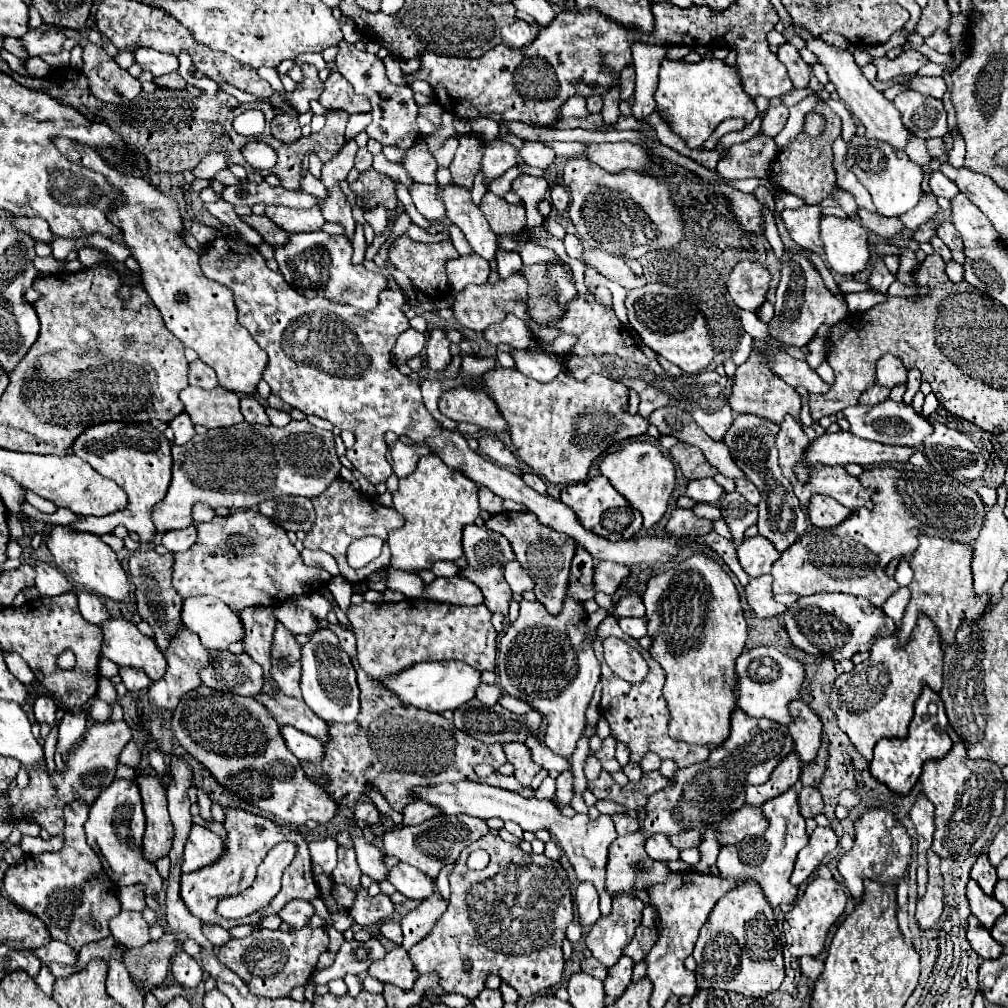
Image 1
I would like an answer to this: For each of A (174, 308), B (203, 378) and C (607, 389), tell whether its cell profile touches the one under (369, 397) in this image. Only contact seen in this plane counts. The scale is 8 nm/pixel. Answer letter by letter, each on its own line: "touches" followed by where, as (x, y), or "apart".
A: touches (236, 313)
B: apart
C: touches (575, 482)

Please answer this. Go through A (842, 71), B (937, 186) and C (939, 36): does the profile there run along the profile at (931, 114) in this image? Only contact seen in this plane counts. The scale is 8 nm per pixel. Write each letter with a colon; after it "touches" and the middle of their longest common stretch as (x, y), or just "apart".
A: touches (900, 118)
B: apart
C: apart

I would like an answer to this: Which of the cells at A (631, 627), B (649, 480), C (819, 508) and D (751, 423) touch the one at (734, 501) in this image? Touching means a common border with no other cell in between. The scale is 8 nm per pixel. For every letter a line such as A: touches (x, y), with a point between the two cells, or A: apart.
A: apart
B: apart
C: apart
D: touches (757, 514)

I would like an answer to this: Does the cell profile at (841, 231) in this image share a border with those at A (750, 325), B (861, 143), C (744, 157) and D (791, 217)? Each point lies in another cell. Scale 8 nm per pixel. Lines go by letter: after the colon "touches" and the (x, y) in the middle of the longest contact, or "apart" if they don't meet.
A: apart
B: apart
C: apart
D: touches (818, 234)

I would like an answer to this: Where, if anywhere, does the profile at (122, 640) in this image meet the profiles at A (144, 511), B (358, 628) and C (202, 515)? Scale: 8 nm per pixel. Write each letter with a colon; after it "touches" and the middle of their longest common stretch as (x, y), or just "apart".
A: apart
B: apart
C: apart

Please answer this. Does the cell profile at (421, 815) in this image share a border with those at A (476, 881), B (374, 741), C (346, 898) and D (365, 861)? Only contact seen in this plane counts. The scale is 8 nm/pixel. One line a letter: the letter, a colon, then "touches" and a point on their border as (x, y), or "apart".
A: apart
B: touches (407, 805)
C: apart
D: apart

